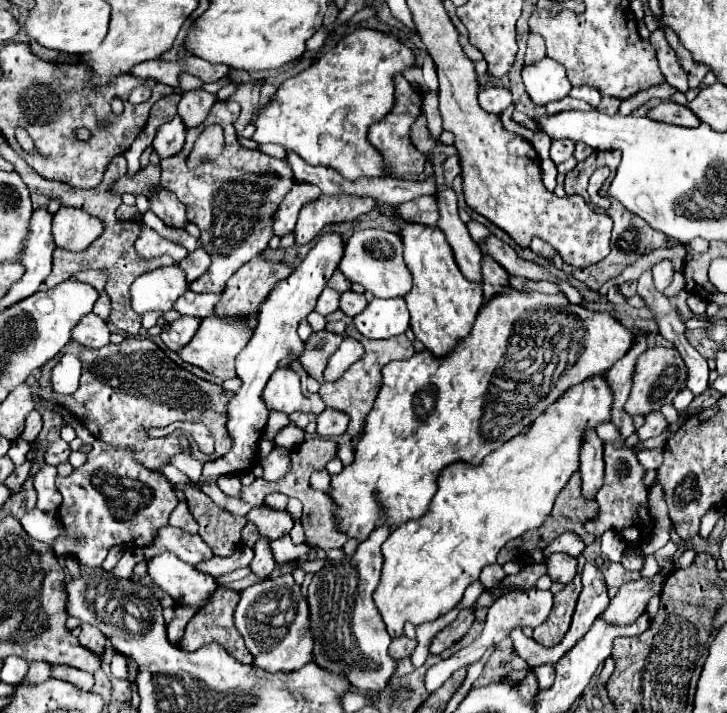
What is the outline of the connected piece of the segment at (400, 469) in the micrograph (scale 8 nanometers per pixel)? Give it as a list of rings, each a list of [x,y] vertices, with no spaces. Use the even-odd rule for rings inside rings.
[[[508,286],[482,306],[470,334],[444,358],[422,350],[408,360],[388,362],[382,368],[382,388],[366,418],[366,430],[356,444],[354,462],[332,476],[330,496],[340,506],[340,530],[358,540],[366,540],[376,526],[380,504],[392,526],[420,518],[436,494],[436,480],[442,468],[458,460],[480,464],[486,454],[532,424],[564,390],[592,374],[610,370],[612,362],[620,360],[630,344],[632,332],[610,312],[592,312],[584,306],[570,304],[564,292],[520,292]]]

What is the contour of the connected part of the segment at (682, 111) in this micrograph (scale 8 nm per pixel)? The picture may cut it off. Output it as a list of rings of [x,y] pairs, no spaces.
[[[664,100],[660,102],[656,108],[652,108],[648,112],[648,116],[652,116],[652,120],[660,120],[660,122],[668,122],[668,124],[678,124],[678,126],[700,126],[700,118],[696,118],[696,114],[692,114],[692,110],[688,110],[682,104],[676,104],[672,100]]]

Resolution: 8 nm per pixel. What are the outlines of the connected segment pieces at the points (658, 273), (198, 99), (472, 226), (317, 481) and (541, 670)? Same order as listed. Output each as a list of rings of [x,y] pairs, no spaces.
[[[668,259],[658,262],[652,268],[652,276],[655,288],[663,292],[672,282],[674,275],[674,267],[672,262]]]
[[[202,88],[182,92],[182,100],[178,104],[178,114],[184,118],[186,128],[194,128],[194,126],[202,124],[214,102],[216,102],[216,95],[202,90]]]
[[[470,222],[468,230],[470,230],[470,236],[474,242],[484,242],[490,236],[490,230],[480,222]]]
[[[322,470],[322,472],[312,474],[310,482],[312,482],[312,486],[314,486],[316,490],[328,492],[328,490],[330,490],[330,474],[328,474],[328,470]]]
[[[542,664],[542,666],[536,666],[534,672],[536,672],[536,676],[538,676],[540,690],[542,690],[544,686],[552,686],[552,682],[554,682],[554,666]]]

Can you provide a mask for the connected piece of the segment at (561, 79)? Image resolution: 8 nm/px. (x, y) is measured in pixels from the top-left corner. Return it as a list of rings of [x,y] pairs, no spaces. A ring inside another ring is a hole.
[[[550,58],[534,62],[532,66],[526,66],[522,70],[522,80],[532,102],[540,106],[560,100],[568,96],[568,92],[572,90],[572,84],[566,78],[564,66],[560,66]]]

